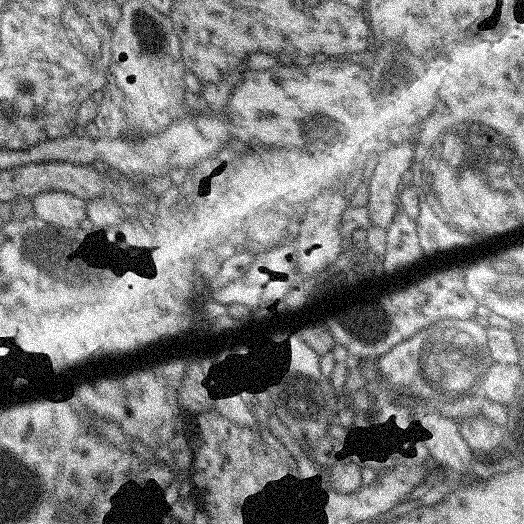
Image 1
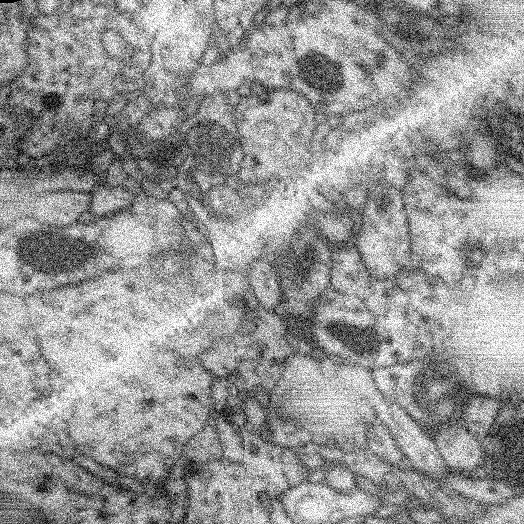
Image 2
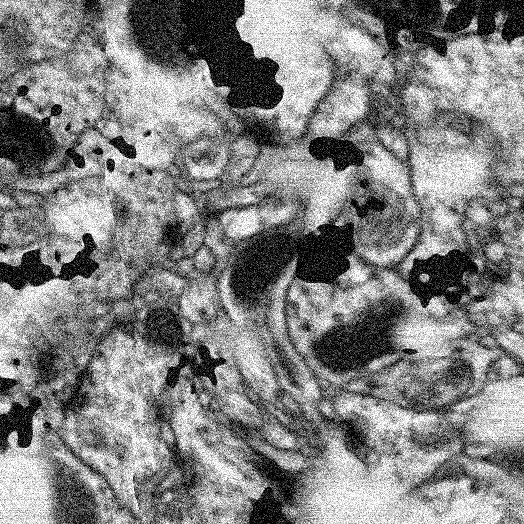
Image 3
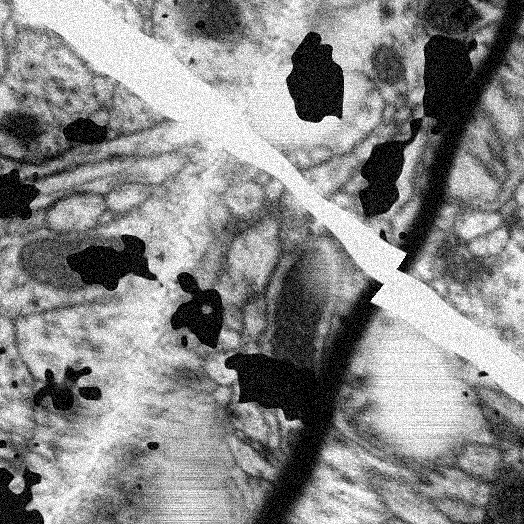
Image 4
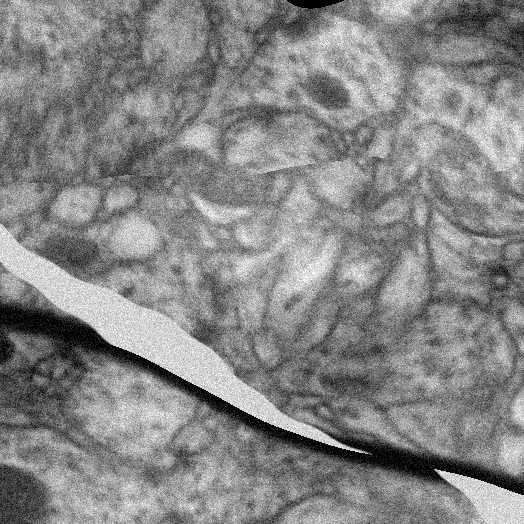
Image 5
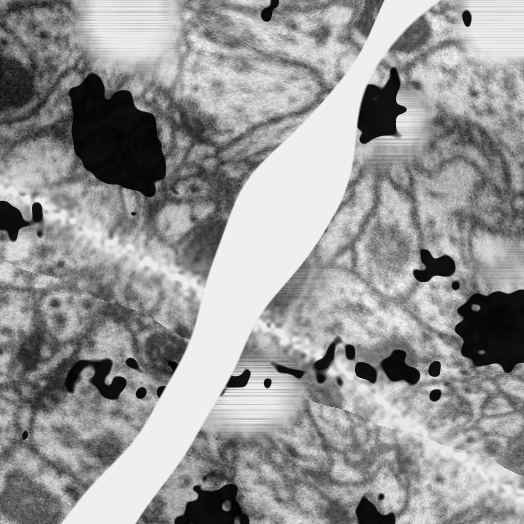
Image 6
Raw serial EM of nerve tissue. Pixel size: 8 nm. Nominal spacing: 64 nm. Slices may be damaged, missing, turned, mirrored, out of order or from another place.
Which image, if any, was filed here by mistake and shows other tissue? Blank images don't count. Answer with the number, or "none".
none

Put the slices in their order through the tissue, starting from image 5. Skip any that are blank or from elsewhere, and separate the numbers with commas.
5, 2, 1, 4, 6, 3

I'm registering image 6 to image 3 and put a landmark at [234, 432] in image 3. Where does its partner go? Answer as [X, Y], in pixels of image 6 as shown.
[308, 484]

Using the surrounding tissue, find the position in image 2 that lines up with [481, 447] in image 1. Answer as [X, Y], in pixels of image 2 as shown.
[463, 473]

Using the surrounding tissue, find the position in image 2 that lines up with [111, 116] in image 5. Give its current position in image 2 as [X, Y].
[129, 137]

